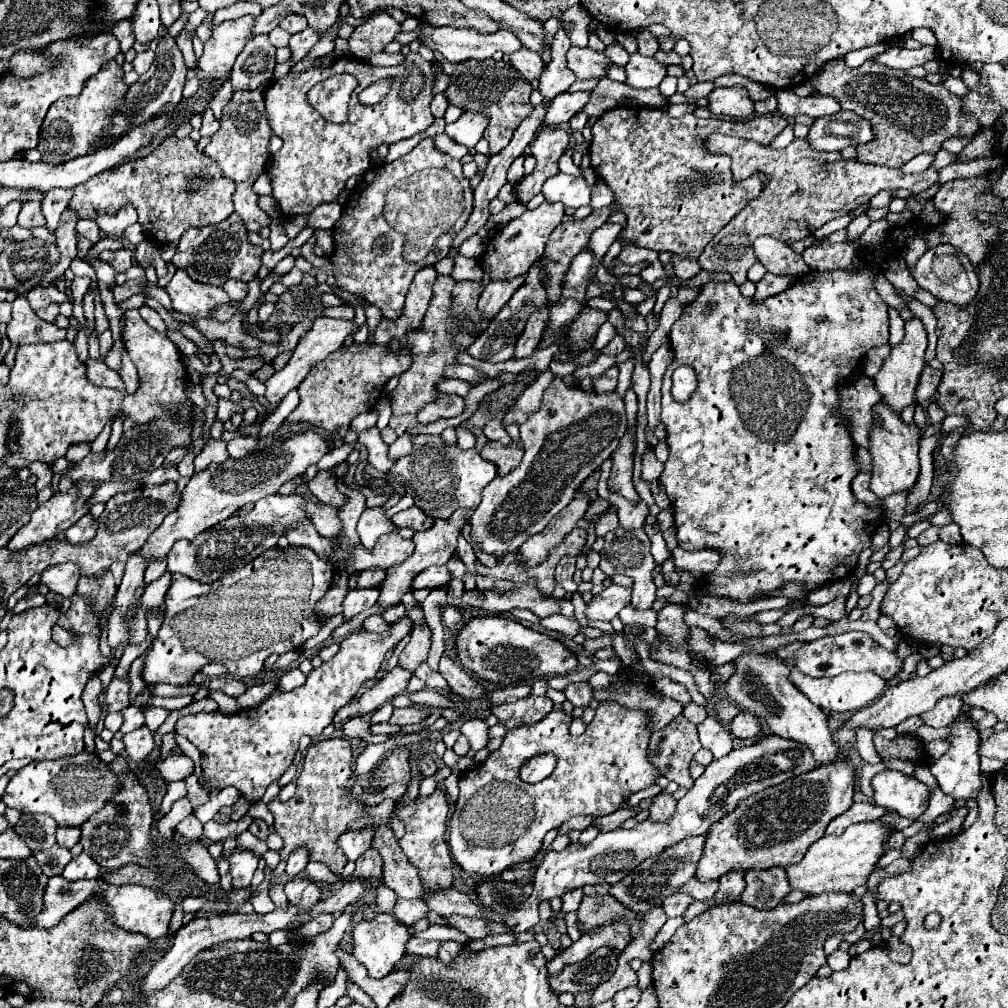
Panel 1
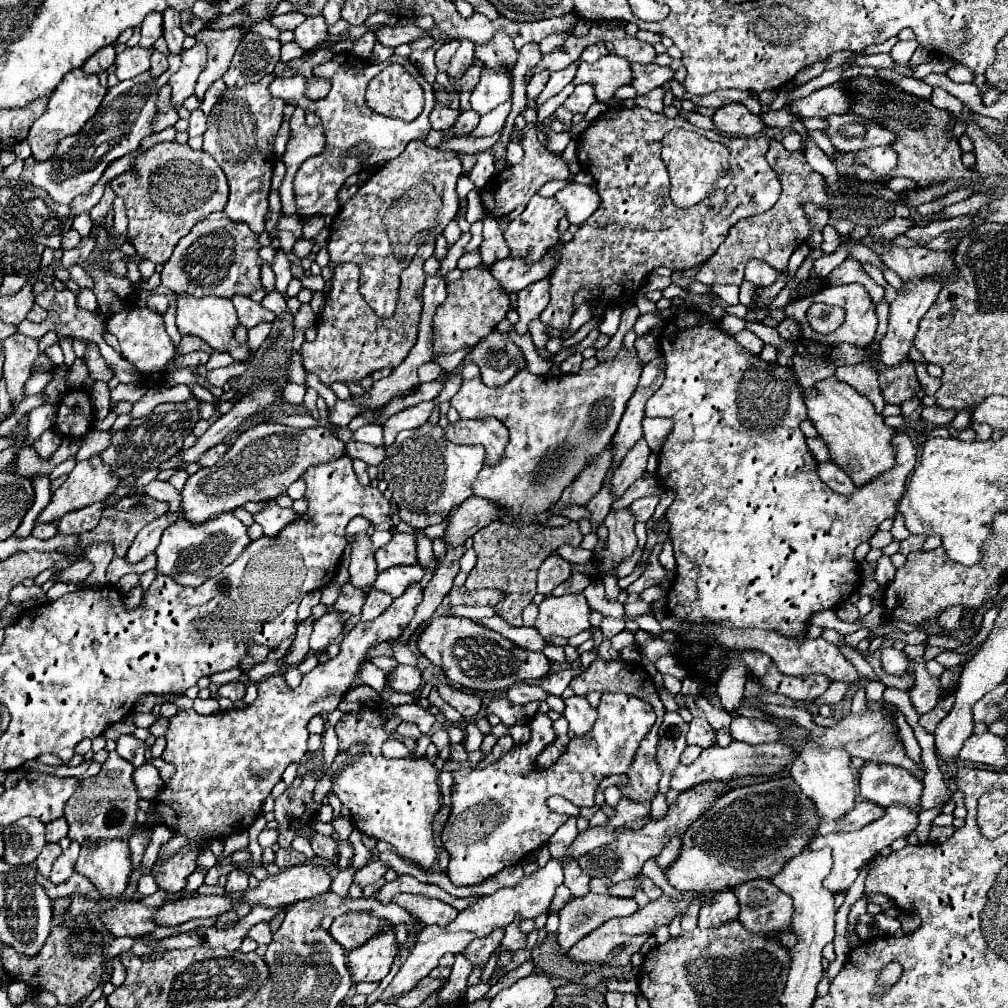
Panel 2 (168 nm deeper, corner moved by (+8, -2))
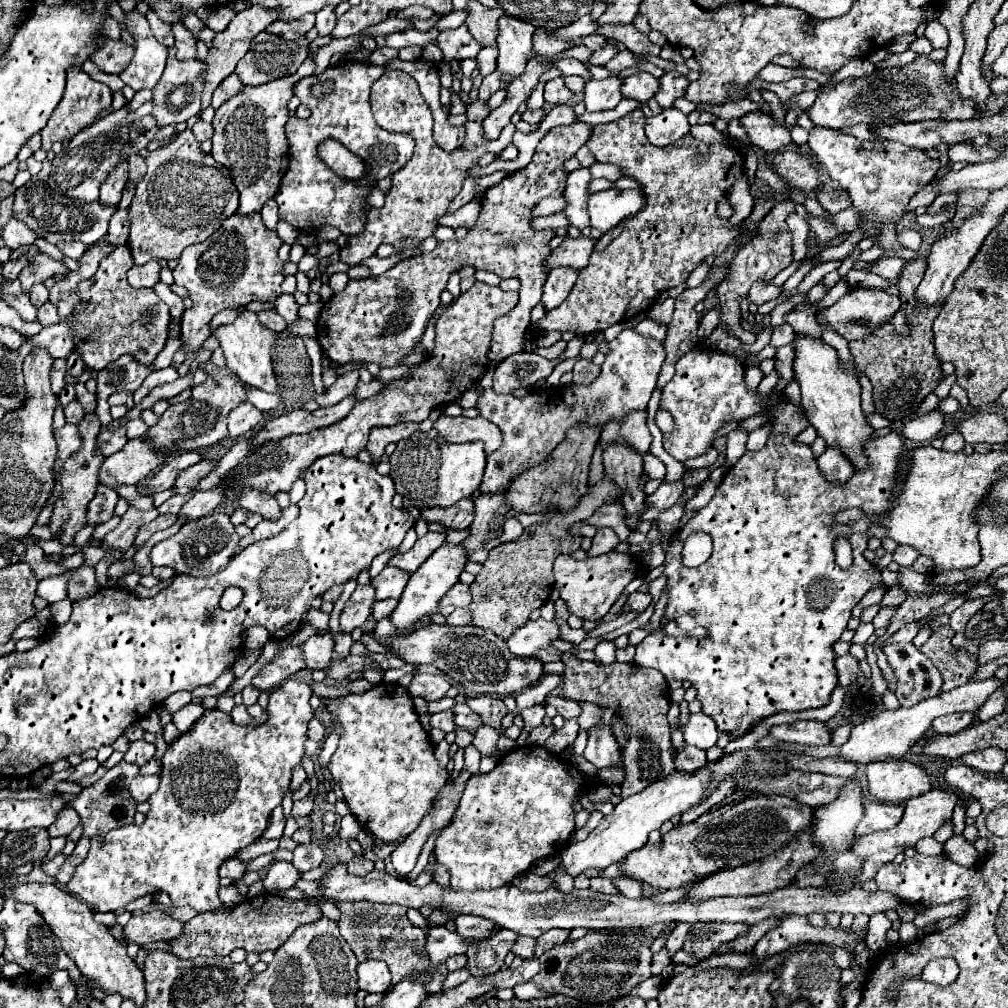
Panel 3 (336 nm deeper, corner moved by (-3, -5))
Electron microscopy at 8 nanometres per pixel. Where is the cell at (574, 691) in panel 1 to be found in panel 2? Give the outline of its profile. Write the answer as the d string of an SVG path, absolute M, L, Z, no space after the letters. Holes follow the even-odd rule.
M577 695L565 699L565 711L563 711L563 715L569 721L569 729L577 737L589 733L589 729L593 727L595 719L597 719L597 711L587 703L585 697L577 697Z

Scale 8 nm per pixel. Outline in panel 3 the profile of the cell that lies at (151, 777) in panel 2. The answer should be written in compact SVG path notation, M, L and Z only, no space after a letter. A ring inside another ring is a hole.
M136 776L132 780L132 784L128 786L128 792L130 792L134 804L146 802L158 790L158 784L160 784L158 776Z

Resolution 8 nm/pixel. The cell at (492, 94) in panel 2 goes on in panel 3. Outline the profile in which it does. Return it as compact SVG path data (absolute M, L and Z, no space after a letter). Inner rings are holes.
M502 14L498 20L498 70L510 78L516 78L526 68L526 56L532 52L534 26Z

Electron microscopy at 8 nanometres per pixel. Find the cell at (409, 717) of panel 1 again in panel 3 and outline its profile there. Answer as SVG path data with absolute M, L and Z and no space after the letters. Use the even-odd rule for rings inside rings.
M444 710L444 712L432 714L430 724L432 724L434 728L444 730L444 732L452 732L452 730L456 728L456 724L454 724L454 712L452 712L452 710Z

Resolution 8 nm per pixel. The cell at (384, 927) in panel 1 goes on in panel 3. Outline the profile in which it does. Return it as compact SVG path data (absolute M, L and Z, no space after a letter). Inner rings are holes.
M366 960L358 964L358 988L364 992L388 992L390 970L380 960Z

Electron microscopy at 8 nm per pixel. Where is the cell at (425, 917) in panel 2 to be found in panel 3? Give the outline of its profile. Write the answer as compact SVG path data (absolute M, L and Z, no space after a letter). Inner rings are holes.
M459 915L455 918L457 932L464 938L486 938L494 928L501 928L498 923L474 915Z

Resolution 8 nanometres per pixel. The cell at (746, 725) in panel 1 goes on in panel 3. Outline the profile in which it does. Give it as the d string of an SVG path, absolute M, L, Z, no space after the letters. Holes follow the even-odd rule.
M798 720L794 724L774 726L770 736L782 742L798 742L806 746L826 746L832 738L830 728L824 722L816 720Z

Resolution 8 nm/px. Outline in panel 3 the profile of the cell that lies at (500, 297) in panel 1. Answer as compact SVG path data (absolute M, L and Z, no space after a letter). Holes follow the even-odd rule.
M586 236L566 238L556 250L552 250L552 254L546 260L546 266L548 268L570 266L570 268L582 270L588 264L588 260L590 260L594 244L596 244L596 240L594 238L586 238Z

